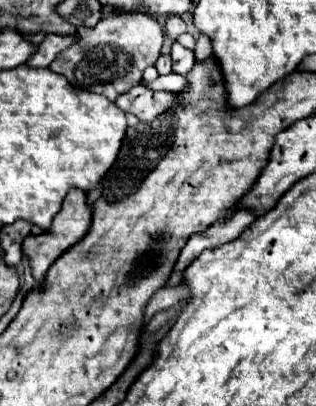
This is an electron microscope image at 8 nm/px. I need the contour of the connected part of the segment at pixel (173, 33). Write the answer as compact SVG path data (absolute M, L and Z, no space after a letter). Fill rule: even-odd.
M168 16L164 28L166 28L166 36L168 36L172 42L176 42L178 36L186 32L186 24L182 22L180 16Z

